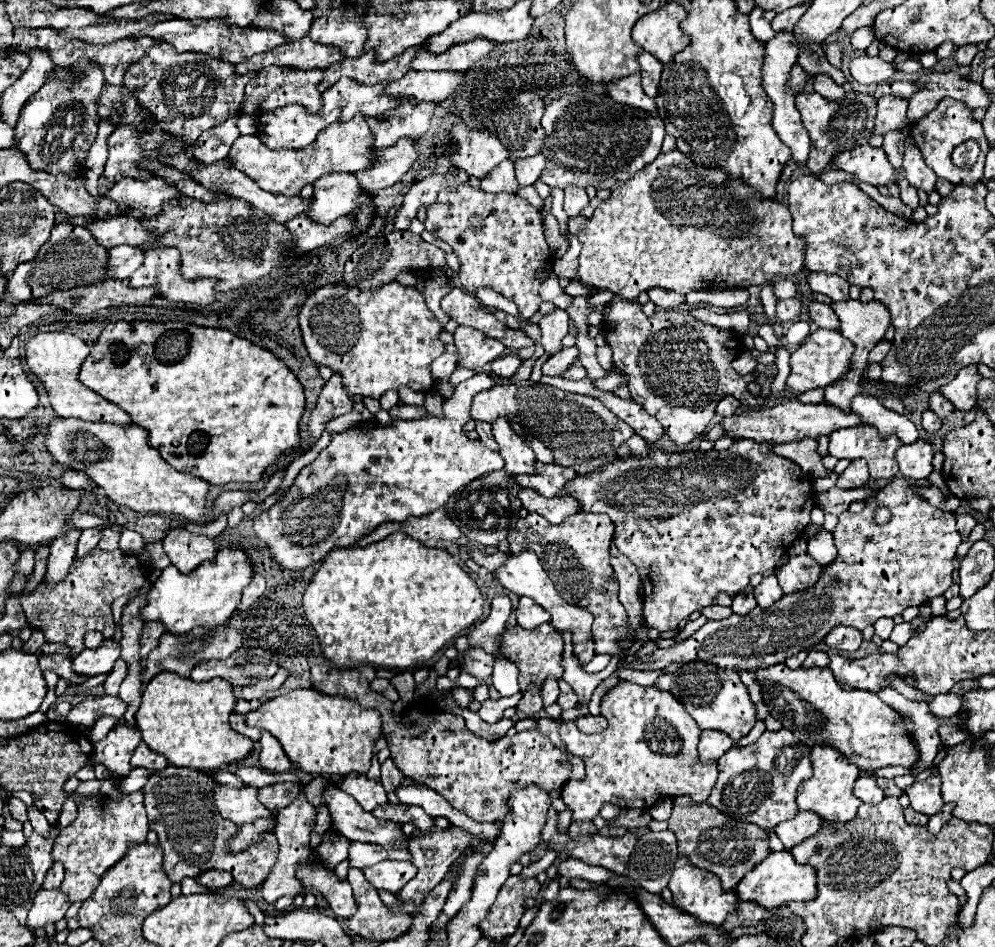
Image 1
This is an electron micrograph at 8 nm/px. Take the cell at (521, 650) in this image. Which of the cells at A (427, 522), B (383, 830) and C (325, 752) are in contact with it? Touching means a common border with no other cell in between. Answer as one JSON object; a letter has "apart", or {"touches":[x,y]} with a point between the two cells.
{"A":"apart","B":"apart","C":"apart"}

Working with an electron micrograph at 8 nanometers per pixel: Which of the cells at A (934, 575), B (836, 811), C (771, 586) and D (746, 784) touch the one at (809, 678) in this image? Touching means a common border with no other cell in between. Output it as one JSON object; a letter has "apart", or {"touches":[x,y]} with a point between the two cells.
{"A":{"touches":[768,666]},"B":{"touches":[841,752]},"C":"apart","D":{"touches":[797,737]}}

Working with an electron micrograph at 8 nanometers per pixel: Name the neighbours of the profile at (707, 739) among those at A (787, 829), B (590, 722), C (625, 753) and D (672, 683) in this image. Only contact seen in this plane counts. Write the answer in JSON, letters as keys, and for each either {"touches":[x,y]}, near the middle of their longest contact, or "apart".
{"A":"apart","B":"apart","C":{"touches":[698,750]},"D":{"touches":[723,732]}}

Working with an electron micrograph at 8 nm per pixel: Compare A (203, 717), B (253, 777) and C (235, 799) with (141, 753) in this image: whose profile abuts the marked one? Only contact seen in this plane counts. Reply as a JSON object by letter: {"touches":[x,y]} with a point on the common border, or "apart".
{"A":{"touches":[156,752]},"B":"apart","C":"apart"}

